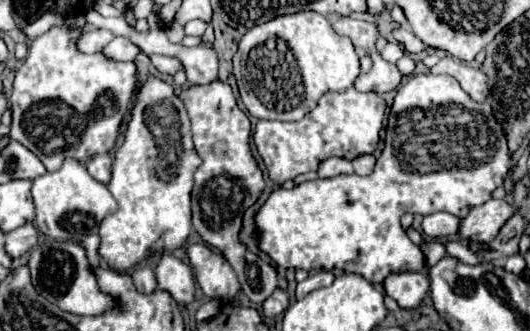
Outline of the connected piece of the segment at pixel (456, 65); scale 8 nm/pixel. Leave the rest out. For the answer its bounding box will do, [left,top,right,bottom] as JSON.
[430,56,488,102]

